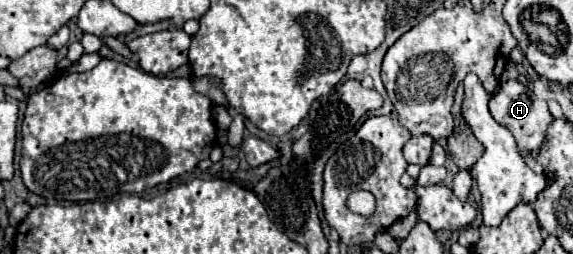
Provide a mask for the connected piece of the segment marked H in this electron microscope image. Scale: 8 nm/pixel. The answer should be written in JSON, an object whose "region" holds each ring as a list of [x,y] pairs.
{"region":[[[507,80],[507,82],[501,82],[501,84],[499,84],[499,90],[497,90],[495,94],[491,94],[489,112],[491,112],[491,116],[493,116],[501,126],[505,126],[505,128],[513,134],[513,138],[515,138],[517,148],[519,148],[521,154],[539,150],[541,142],[545,140],[547,126],[549,126],[549,122],[553,120],[549,108],[547,108],[547,102],[545,102],[545,100],[539,100],[527,86],[523,86],[523,84],[517,82],[517,80]]]}

